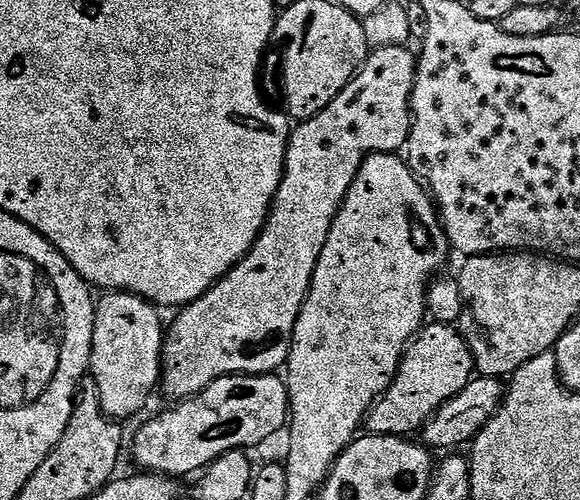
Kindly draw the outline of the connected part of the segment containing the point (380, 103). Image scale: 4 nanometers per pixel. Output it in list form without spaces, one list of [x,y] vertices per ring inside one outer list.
[[[407,46],[402,47],[377,47],[375,50],[369,54],[368,58],[365,59],[363,67],[357,71],[356,76],[352,78],[351,81],[346,85],[346,89],[342,89],[342,93],[338,93],[338,97],[334,97],[334,101],[330,101],[330,105],[326,105],[326,109],[322,109],[322,113],[318,113],[315,115],[313,119],[305,119],[303,122],[299,124],[293,130],[289,141],[288,141],[288,152],[286,153],[286,161],[284,162],[284,176],[282,177],[282,181],[280,182],[280,188],[278,189],[278,193],[274,197],[274,201],[272,202],[272,210],[268,212],[268,220],[266,221],[266,225],[262,229],[262,233],[256,238],[254,241],[254,245],[251,249],[246,253],[246,257],[242,261],[238,261],[238,265],[234,265],[234,269],[230,269],[230,273],[226,273],[222,276],[220,280],[216,282],[213,287],[207,291],[202,297],[198,297],[198,301],[194,301],[193,303],[187,303],[185,307],[179,308],[176,320],[173,321],[172,327],[167,328],[166,338],[164,340],[164,354],[162,356],[162,391],[165,391],[166,394],[172,398],[172,401],[183,401],[186,399],[193,399],[198,393],[202,393],[205,391],[208,386],[210,386],[214,381],[218,381],[222,377],[226,377],[227,375],[271,375],[273,373],[279,372],[281,368],[287,364],[288,354],[290,353],[290,349],[292,348],[292,338],[294,337],[294,325],[298,321],[298,313],[302,309],[302,305],[306,301],[306,297],[308,296],[308,290],[310,289],[310,285],[312,284],[312,278],[314,277],[314,269],[318,265],[318,257],[322,253],[322,245],[326,245],[326,237],[330,237],[330,229],[332,228],[332,222],[334,221],[334,217],[337,213],[340,212],[341,205],[344,204],[344,198],[346,197],[346,193],[350,189],[350,185],[356,180],[356,175],[360,171],[361,165],[364,164],[364,160],[368,158],[370,155],[390,155],[396,152],[399,152],[401,148],[405,146],[408,142],[408,134],[410,133],[410,129],[412,128],[412,90],[414,89],[414,85],[416,84],[416,65],[418,62],[417,56],[415,54],[412,55],[408,52],[409,48]]]

